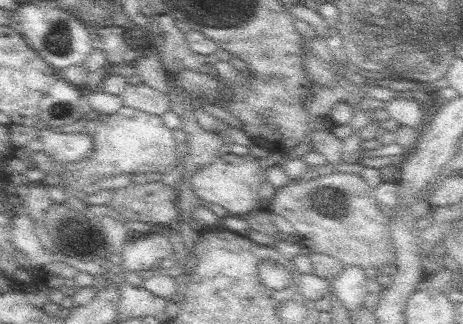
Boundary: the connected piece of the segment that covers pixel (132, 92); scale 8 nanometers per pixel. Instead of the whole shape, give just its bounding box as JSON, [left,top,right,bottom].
[122,79,172,116]

